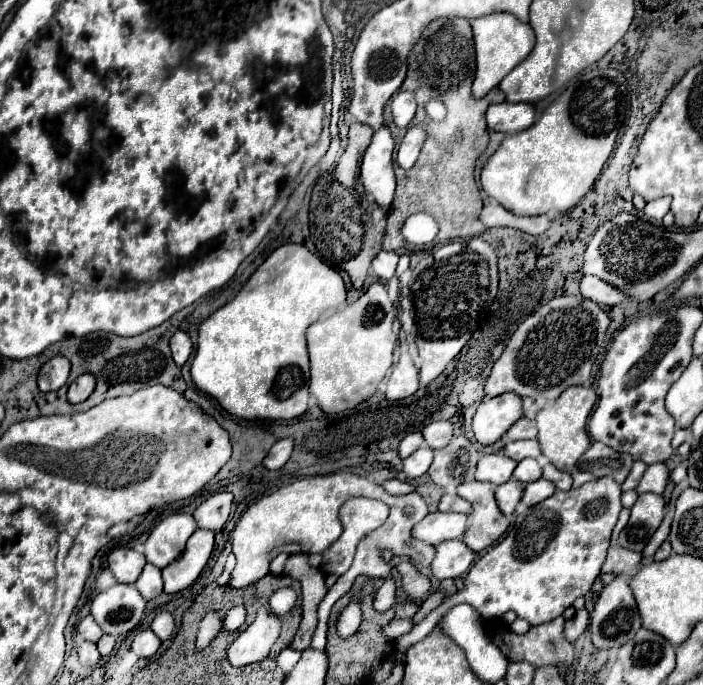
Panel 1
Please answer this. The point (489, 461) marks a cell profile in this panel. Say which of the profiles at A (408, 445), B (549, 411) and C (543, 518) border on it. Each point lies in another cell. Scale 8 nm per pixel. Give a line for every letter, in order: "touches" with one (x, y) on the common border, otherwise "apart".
A: apart
B: apart
C: apart

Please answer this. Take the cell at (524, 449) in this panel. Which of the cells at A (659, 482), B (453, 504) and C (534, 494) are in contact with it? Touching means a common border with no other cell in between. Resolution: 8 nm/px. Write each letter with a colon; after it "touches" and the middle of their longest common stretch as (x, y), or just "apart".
A: apart
B: apart
C: apart

